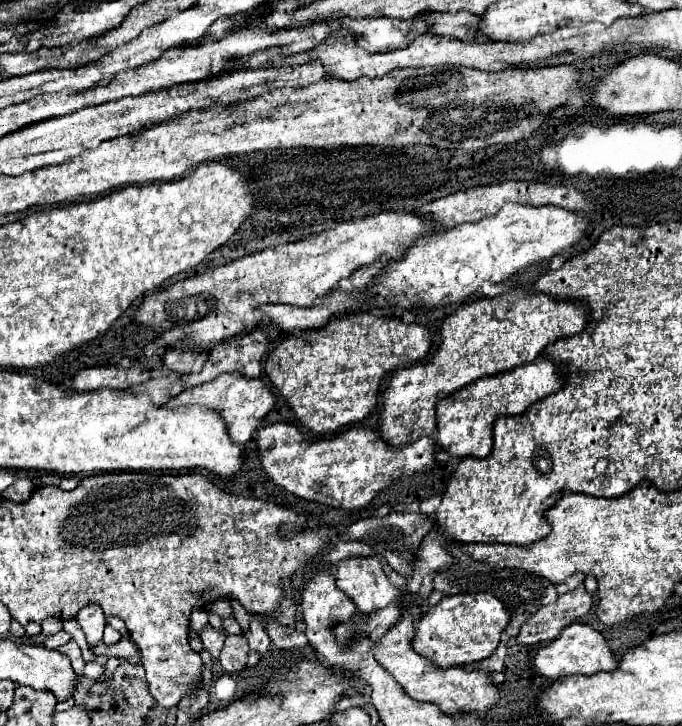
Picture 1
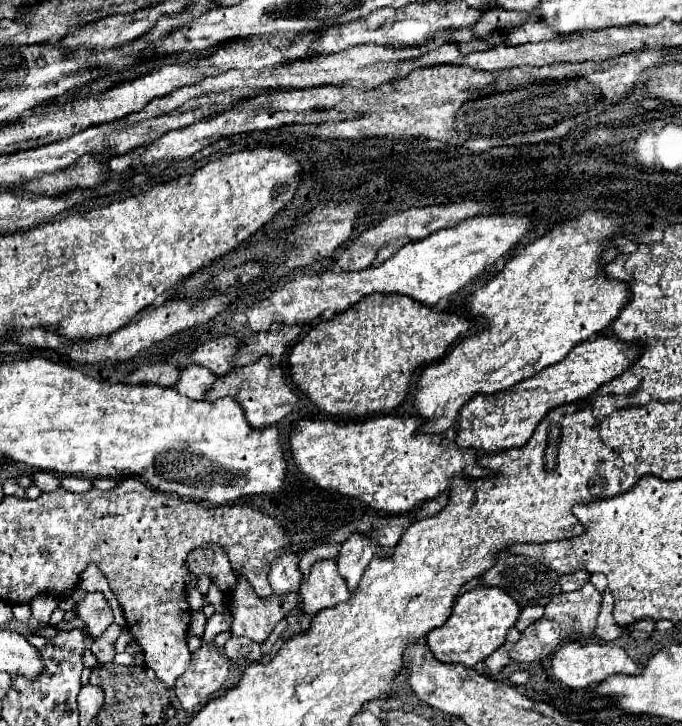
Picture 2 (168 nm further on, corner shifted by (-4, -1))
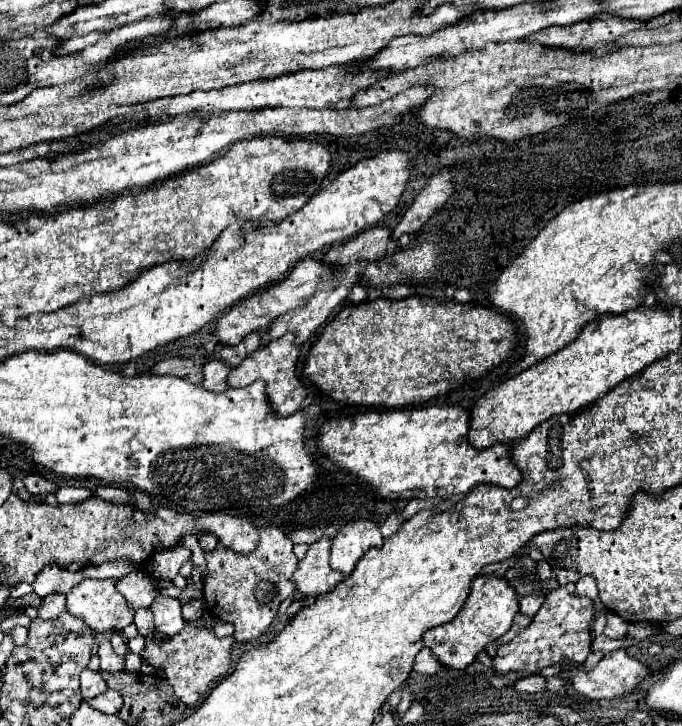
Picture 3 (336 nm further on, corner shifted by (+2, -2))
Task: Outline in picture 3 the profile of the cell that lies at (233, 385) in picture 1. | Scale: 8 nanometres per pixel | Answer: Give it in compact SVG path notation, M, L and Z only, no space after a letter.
M286 334L282 338L272 340L270 344L254 350L244 358L244 362L232 370L230 374L230 388L240 388L246 384L252 384L256 380L266 380L266 392L272 400L272 408L278 416L290 416L314 402L314 394L308 390L308 386L298 376L298 358L300 358L300 346L294 344L294 334Z

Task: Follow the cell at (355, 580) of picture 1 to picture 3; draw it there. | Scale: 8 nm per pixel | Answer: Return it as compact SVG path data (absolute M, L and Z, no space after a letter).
M364 518L364 520L348 522L332 538L330 566L334 566L334 570L342 570L344 574L350 574L368 548L382 544L384 538L374 520Z

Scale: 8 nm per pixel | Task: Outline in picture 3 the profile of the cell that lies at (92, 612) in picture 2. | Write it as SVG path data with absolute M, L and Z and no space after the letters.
M82 580L68 592L66 610L82 618L96 634L124 630L132 624L134 608L116 590L118 580Z

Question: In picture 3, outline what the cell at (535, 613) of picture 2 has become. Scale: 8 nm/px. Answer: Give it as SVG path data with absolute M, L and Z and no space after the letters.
M536 594L536 596L522 596L520 598L520 612L522 614L528 614L528 616L534 616L540 606L544 602L544 594Z

